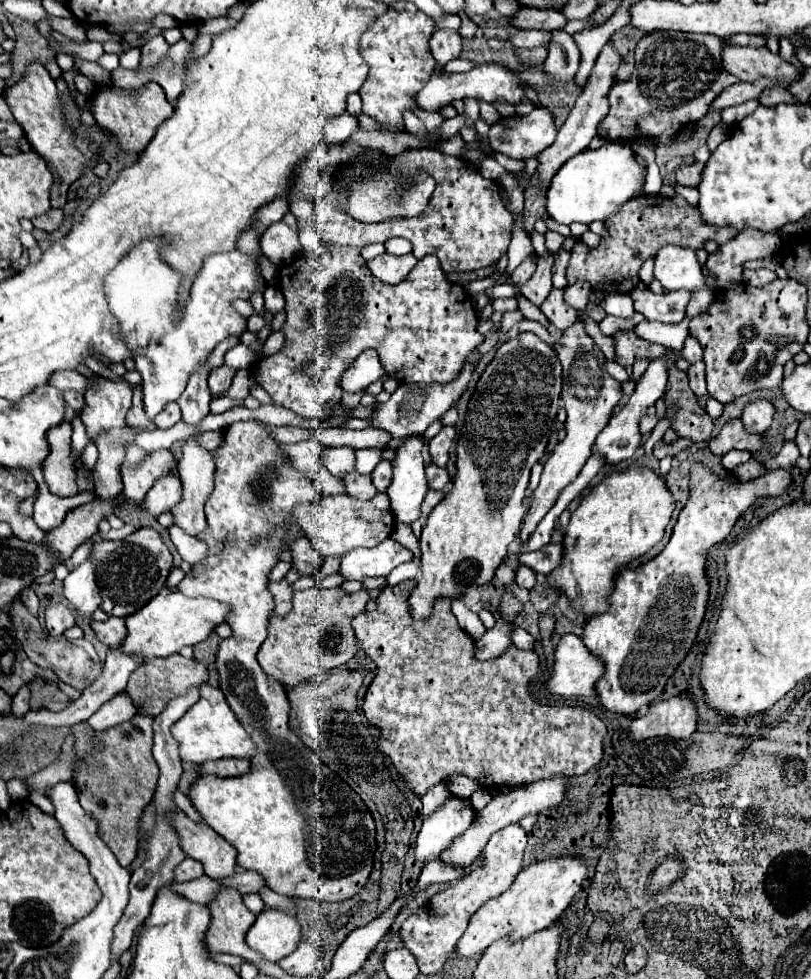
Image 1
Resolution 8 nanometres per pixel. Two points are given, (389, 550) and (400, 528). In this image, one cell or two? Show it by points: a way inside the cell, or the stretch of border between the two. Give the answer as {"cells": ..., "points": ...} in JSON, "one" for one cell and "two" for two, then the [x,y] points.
{"cells":"two","points":[[390,538],[397,541],[397,543],[403,545],[403,547],[409,549],[409,551],[413,553],[414,560]]}

